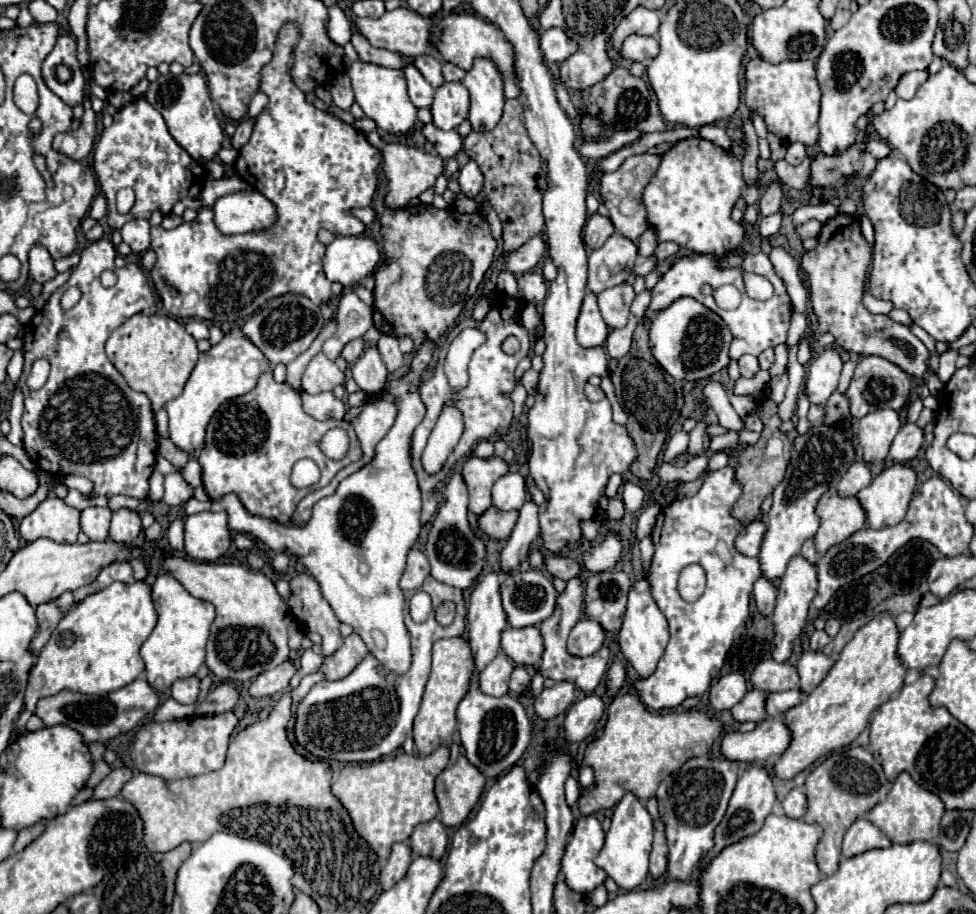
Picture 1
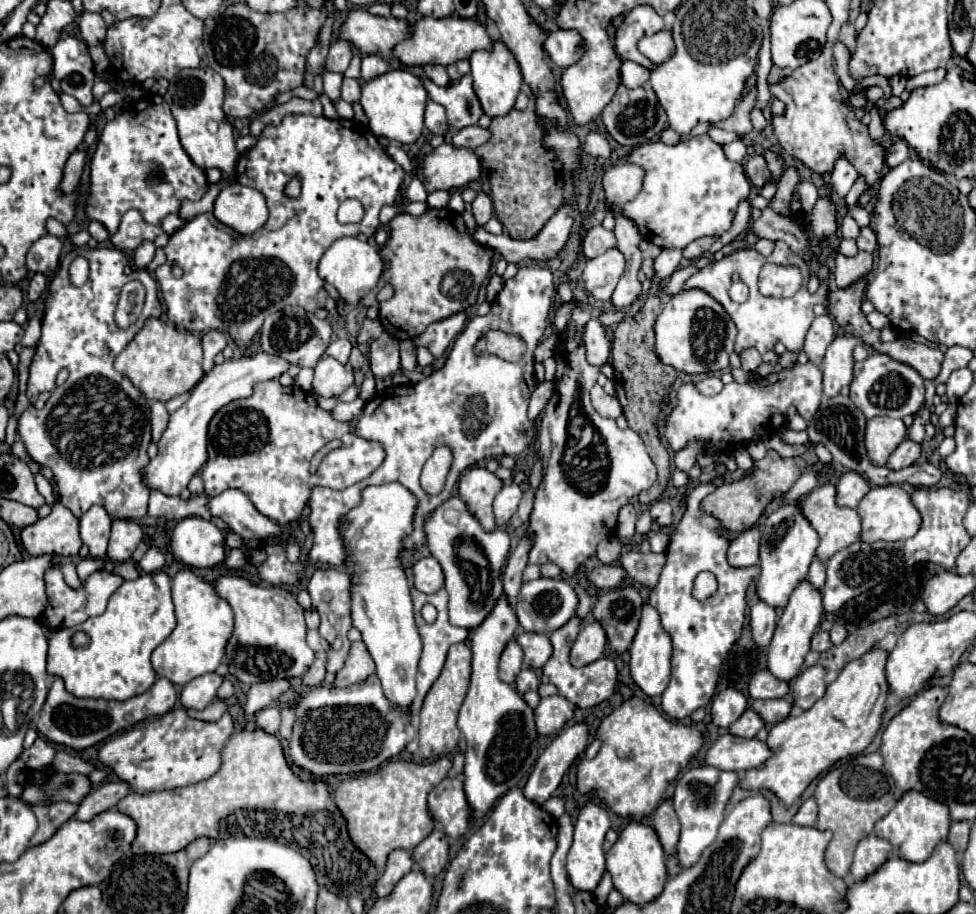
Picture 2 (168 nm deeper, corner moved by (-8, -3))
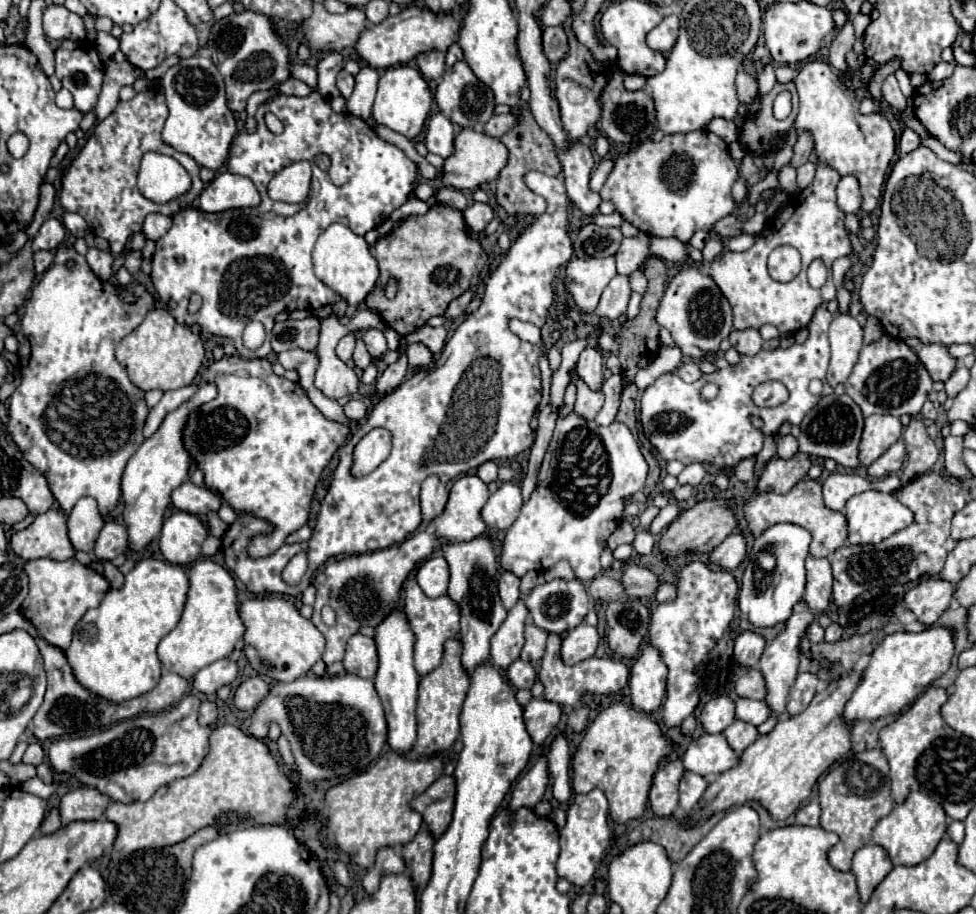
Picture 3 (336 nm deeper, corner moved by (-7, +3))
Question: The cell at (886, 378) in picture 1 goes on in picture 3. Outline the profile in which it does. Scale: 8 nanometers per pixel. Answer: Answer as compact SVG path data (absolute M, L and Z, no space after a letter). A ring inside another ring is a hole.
M883 334L877 342L863 346L857 364L845 382L845 392L863 410L865 418L871 414L891 414L899 418L903 414L917 416L931 392L931 386L933 380L913 348L903 340Z

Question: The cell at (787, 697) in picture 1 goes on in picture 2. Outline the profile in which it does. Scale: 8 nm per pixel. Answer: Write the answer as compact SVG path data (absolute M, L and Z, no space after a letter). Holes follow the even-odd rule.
M778 698L778 700L752 700L752 708L760 714L760 718L766 724L776 724L776 722L784 720L786 716L790 716L790 712L792 712L792 704L784 698Z

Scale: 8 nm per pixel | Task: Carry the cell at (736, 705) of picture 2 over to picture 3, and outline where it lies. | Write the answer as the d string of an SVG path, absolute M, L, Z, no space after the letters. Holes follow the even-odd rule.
M717 696L709 700L699 716L707 734L721 734L735 720L735 704L729 696Z

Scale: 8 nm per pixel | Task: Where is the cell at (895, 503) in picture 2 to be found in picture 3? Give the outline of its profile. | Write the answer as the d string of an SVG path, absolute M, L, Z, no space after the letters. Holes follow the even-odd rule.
M867 490L863 494L853 496L845 506L845 518L849 524L849 544L879 544L881 540L913 524L913 512L907 506L903 506L893 494L883 494L875 490Z

